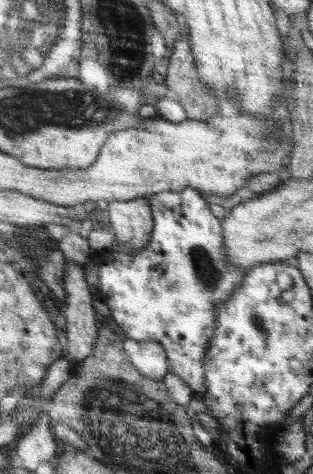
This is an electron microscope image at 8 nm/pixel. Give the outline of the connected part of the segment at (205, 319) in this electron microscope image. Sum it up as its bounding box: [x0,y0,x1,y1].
[92,187,248,398]

